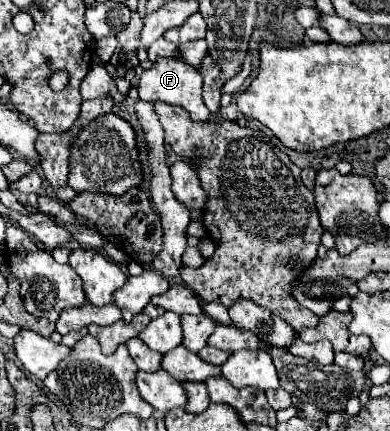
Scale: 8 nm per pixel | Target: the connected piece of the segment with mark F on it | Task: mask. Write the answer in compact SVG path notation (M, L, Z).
M158 58L150 70L144 70L138 84L138 94L142 100L150 102L166 102L172 106L182 106L188 110L190 118L196 122L206 122L210 118L210 110L202 102L202 78L196 68L182 60L174 58Z

